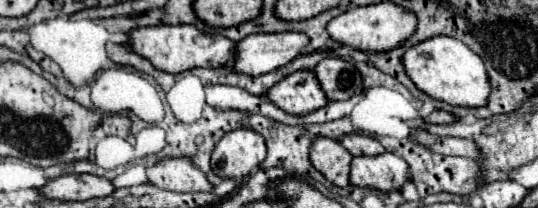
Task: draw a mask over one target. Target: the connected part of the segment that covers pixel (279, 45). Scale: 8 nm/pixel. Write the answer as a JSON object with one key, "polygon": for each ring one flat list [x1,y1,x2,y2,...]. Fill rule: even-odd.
{"polygon":[[300,32,252,34,236,44,232,70,248,76,268,74,300,56,306,44,310,44,310,40]]}

